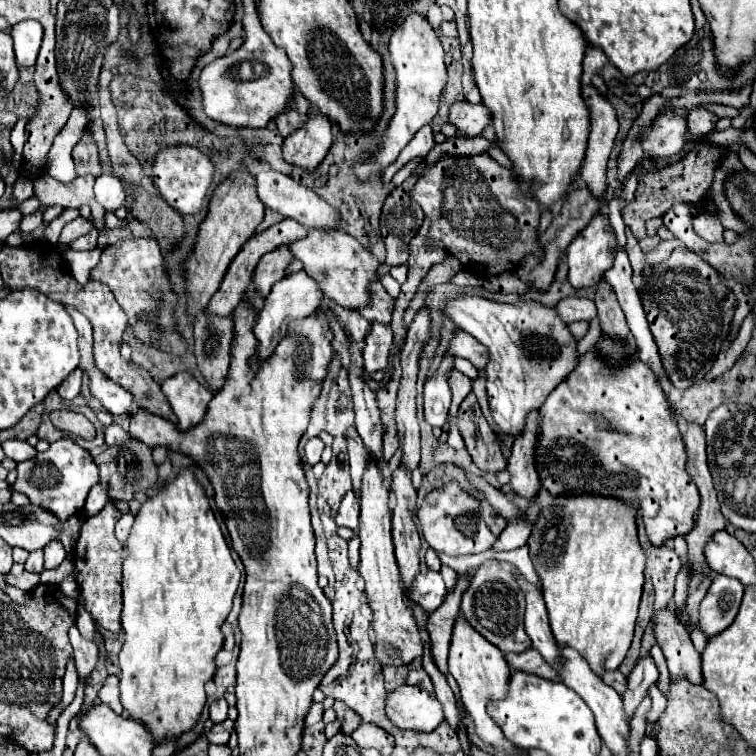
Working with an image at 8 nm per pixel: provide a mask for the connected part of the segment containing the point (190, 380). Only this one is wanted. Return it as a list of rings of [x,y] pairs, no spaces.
[[[185,371],[165,379],[161,383],[161,389],[171,403],[181,429],[189,429],[197,425],[203,419],[207,405],[213,397],[211,391],[207,391],[193,375]]]

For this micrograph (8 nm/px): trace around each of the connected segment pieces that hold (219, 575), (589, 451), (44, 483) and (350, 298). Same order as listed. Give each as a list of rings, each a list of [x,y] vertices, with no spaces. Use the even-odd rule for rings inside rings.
[[[183,469],[177,477],[169,479],[163,487],[155,489],[155,493],[149,493],[147,503],[141,505],[139,515],[133,523],[133,529],[129,533],[129,541],[127,541],[127,559],[123,563],[123,615],[121,615],[121,623],[123,623],[123,633],[125,633],[125,643],[123,649],[119,653],[119,667],[121,667],[121,675],[119,675],[119,687],[121,687],[121,703],[123,709],[131,715],[131,719],[137,719],[139,723],[143,723],[149,733],[153,735],[153,741],[157,745],[161,745],[165,739],[175,737],[179,739],[183,733],[191,731],[199,717],[201,711],[207,703],[207,693],[205,693],[205,683],[213,679],[215,675],[215,655],[221,651],[223,647],[223,633],[221,633],[221,625],[227,619],[229,611],[231,611],[231,603],[233,603],[233,595],[237,591],[239,585],[239,569],[231,557],[231,551],[227,547],[227,541],[219,529],[219,523],[215,521],[215,515],[209,507],[209,499],[203,491],[203,487],[199,485],[199,481],[193,477],[191,471]]]
[[[587,351],[585,355],[581,355],[573,375],[567,375],[547,397],[547,401],[541,405],[541,437],[539,437],[539,443],[537,443],[537,471],[539,471],[539,477],[541,477],[541,487],[547,489],[549,493],[553,495],[559,495],[559,493],[599,493],[599,495],[611,495],[611,497],[617,497],[625,503],[633,503],[635,507],[641,509],[641,517],[643,517],[643,523],[645,523],[645,529],[647,529],[647,535],[649,535],[649,541],[653,545],[663,545],[667,539],[673,539],[677,535],[687,535],[693,525],[695,525],[695,515],[697,515],[697,509],[699,509],[699,491],[697,491],[697,485],[691,481],[691,475],[687,473],[687,455],[685,455],[685,443],[681,439],[681,433],[679,433],[679,427],[677,427],[677,421],[673,419],[673,407],[671,403],[667,401],[667,395],[661,391],[659,383],[657,383],[657,377],[653,377],[653,371],[649,371],[649,367],[645,367],[645,363],[641,363],[639,359],[635,359],[633,363],[625,365],[623,369],[609,369],[605,363],[601,363],[601,359],[595,355],[595,351]],[[595,415],[601,415],[615,431],[607,431],[607,429],[599,429],[597,427],[597,419]]]
[[[69,437],[55,441],[45,453],[37,453],[35,459],[19,463],[17,473],[19,473],[19,477],[13,485],[13,491],[25,493],[33,505],[39,505],[39,507],[55,513],[61,521],[83,511],[89,489],[99,481],[99,469],[95,465],[91,453],[87,449],[79,447]]]
[[[309,231],[305,239],[299,239],[289,245],[295,259],[303,261],[305,271],[319,281],[325,297],[335,301],[337,305],[345,309],[359,311],[361,307],[369,305],[369,285],[377,281],[377,269],[379,261],[369,255],[361,247],[357,239],[353,239],[349,233],[333,231],[333,233],[321,233],[321,231]]]

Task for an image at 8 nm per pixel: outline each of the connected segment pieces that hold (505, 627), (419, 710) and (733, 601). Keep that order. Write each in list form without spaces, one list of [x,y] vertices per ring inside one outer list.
[[[485,561],[471,579],[471,587],[463,595],[461,613],[463,617],[473,623],[473,629],[479,631],[489,643],[499,647],[503,653],[521,653],[531,649],[531,639],[523,629],[523,615],[525,615],[525,595],[513,579],[515,565],[505,561]]]
[[[401,685],[385,699],[385,713],[389,721],[399,729],[433,731],[445,721],[441,703],[427,695],[423,687]]]
[[[717,575],[701,601],[699,609],[699,627],[707,637],[713,637],[725,631],[741,605],[743,599],[743,585],[737,579],[727,575]]]

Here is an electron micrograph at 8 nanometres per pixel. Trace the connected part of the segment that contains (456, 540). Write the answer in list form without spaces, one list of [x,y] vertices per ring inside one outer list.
[[[455,479],[441,489],[429,491],[423,499],[423,505],[417,509],[417,517],[421,521],[425,541],[435,551],[445,555],[471,555],[493,547],[497,537],[491,533],[491,529],[485,525],[479,513],[481,513],[479,501],[467,491],[463,491]]]

